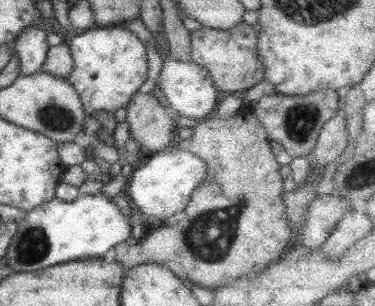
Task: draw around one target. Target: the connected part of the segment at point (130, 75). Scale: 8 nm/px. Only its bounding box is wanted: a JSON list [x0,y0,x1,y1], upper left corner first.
[65,24,147,115]

